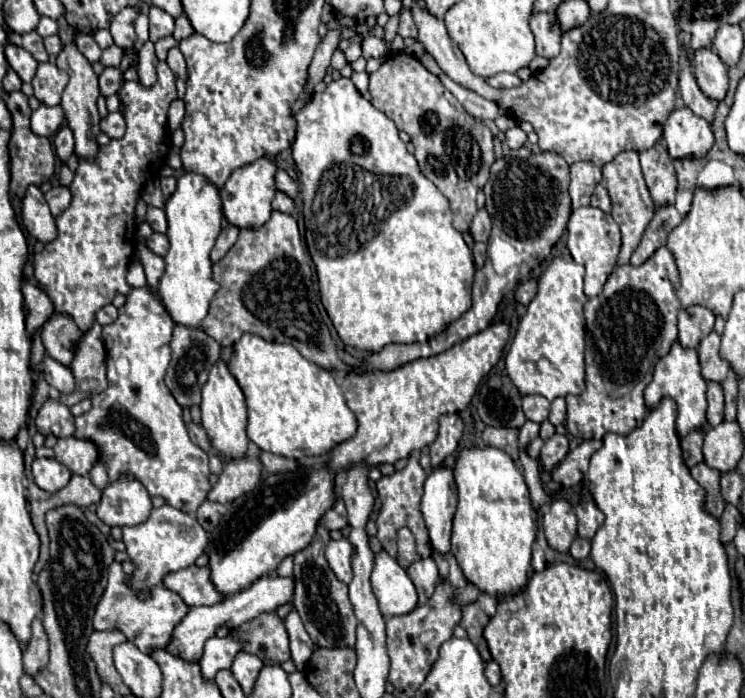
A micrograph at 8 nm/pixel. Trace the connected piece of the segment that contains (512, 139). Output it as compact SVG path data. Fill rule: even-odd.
M514 126L514 128L510 128L510 130L506 130L504 132L504 142L508 144L508 148L510 150L518 150L518 148L522 148L522 146L526 146L526 134L520 130L520 126Z

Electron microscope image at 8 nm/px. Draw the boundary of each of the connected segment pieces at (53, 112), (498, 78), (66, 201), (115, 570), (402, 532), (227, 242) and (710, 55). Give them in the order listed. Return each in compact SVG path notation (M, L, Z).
M42 104L36 112L32 112L30 128L36 136L46 136L46 138L54 136L62 124L64 124L64 112L60 106L50 108Z
M496 74L496 76L492 76L492 78L488 78L486 80L490 86L494 86L494 88L514 88L514 86L518 86L518 84L522 84L522 80L516 76L516 74Z
M54 186L52 190L46 192L46 202L52 210L54 216L58 216L62 210L66 210L72 202L72 194L70 194L70 188L66 186Z
M112 562L108 568L108 586L98 602L96 614L94 614L94 630L120 630L126 634L126 638L142 652L150 652L154 648L166 646L170 642L172 630L182 622L182 618L188 612L188 604L182 604L180 596L174 596L174 592L166 592L166 588L152 588L148 600L138 600L136 592L128 588L126 574L122 572L118 562Z
M408 528L398 530L398 562L400 566L408 568L414 560L420 560L416 546L414 546L414 536Z
M236 226L224 228L224 230L220 232L216 244L214 244L214 250L212 250L212 254L210 254L210 260L212 260L212 262L218 262L218 260L232 248L232 244L236 242L236 236L238 236L238 228L236 228Z
M698 50L694 58L694 76L698 82L698 88L710 98L710 100L722 100L728 90L728 68L718 58L714 50Z

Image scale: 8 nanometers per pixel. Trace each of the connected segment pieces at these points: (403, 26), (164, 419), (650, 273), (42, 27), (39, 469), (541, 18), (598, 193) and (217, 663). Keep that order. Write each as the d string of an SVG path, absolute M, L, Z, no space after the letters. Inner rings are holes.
M408 10L400 12L400 26L398 26L398 34L402 38L418 38L418 28L414 24L414 18L410 16Z
M148 286L134 288L128 294L126 304L120 308L118 320L102 328L102 338L108 352L108 388L98 396L92 396L90 412L76 418L76 436L92 440L102 450L102 458L108 462L110 480L116 480L118 474L128 472L146 486L150 496L162 496L170 506L186 514L194 514L206 500L206 492L210 490L210 470L208 454L190 440L182 420L182 408L178 408L178 402L174 400L174 396L170 396L170 390L164 384L164 374L170 364L172 326L174 320L170 318L162 302L154 298Z
M660 248L642 266L616 266L604 284L604 292L584 304L586 370L616 370L612 380L616 382L616 392L608 394L600 388L584 390L578 396L566 396L566 428L574 438L590 440L608 432L626 436L642 424L646 416L642 392L652 380L654 362L670 350L674 340L678 340L676 314L680 310L680 302L676 288L670 282L678 280L678 270L676 278L668 278L670 270L676 270L674 258L668 248ZM618 372L622 372L622 382Z
M42 16L42 18L40 18L40 24L38 24L38 28L36 28L36 32L38 32L40 36L52 36L52 34L58 32L58 24L56 24L56 20Z
M36 458L32 462L32 476L42 490L58 492L68 484L72 472L54 458Z
M534 12L530 18L530 28L536 38L536 54L544 58L558 56L562 30L556 12Z
M596 186L596 190L594 190L594 194L592 194L592 206L596 206L596 208L600 208L602 212L606 212L606 214L610 214L612 212L612 206L610 206L610 196L608 196L608 192L606 192L606 188L604 186Z
M232 634L218 638L212 636L210 640L206 640L204 644L204 652L202 652L202 660L200 660L200 668L202 668L202 676L206 680L214 678L218 670L222 668L230 668L236 652L242 648L240 640Z

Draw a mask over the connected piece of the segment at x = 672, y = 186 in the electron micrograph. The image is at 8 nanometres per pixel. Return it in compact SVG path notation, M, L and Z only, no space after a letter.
M656 142L652 148L644 150L640 154L640 166L654 204L656 206L674 204L678 180L672 158L666 152L666 146L662 142Z

